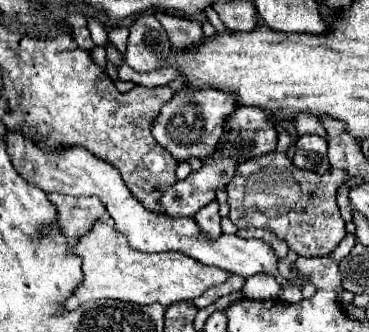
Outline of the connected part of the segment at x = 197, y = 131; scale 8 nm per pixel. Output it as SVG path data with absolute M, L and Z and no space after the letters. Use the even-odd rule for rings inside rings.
M180 84L174 98L162 108L152 126L154 138L166 148L178 162L188 158L204 158L214 152L218 140L224 134L224 120L238 108L234 92L220 92L216 88L192 88Z

